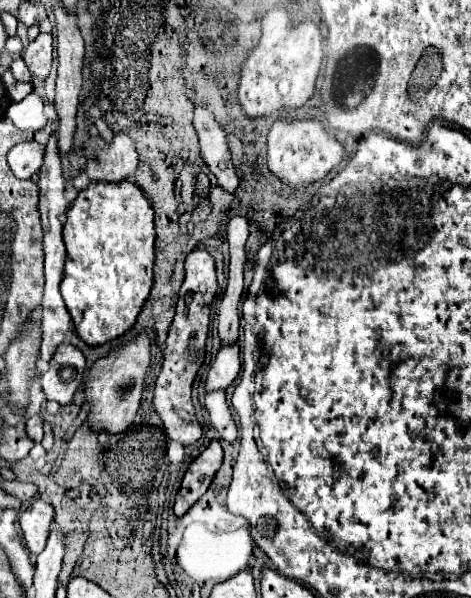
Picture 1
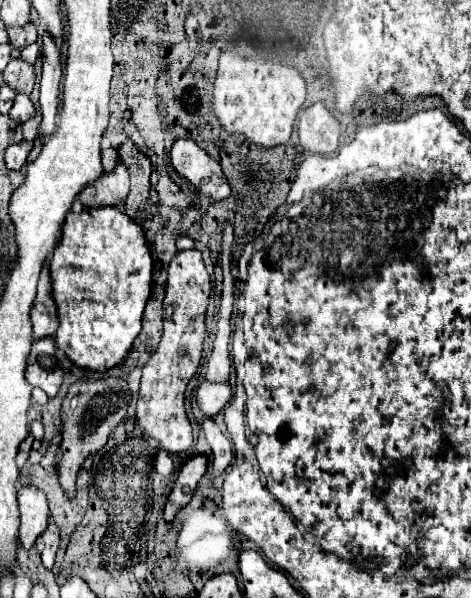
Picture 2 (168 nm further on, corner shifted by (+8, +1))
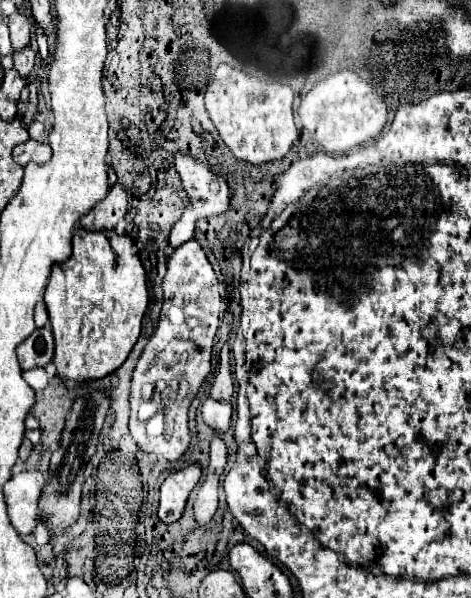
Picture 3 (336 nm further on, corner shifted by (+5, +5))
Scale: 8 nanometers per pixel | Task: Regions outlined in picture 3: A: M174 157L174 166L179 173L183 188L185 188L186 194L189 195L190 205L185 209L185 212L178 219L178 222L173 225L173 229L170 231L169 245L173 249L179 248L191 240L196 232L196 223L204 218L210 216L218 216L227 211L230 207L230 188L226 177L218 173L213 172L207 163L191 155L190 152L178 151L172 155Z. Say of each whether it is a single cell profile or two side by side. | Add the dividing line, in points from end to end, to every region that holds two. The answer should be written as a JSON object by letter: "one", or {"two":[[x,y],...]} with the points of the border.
{"A":"one"}

